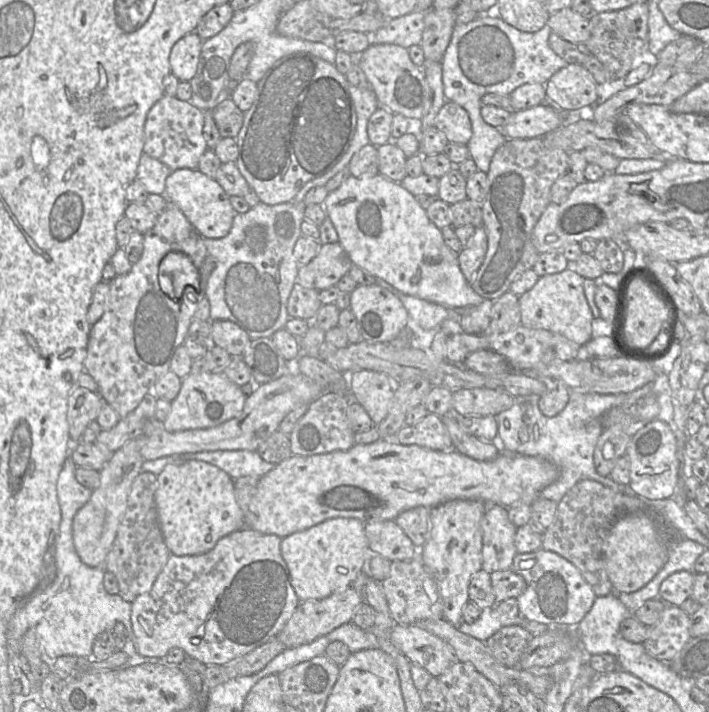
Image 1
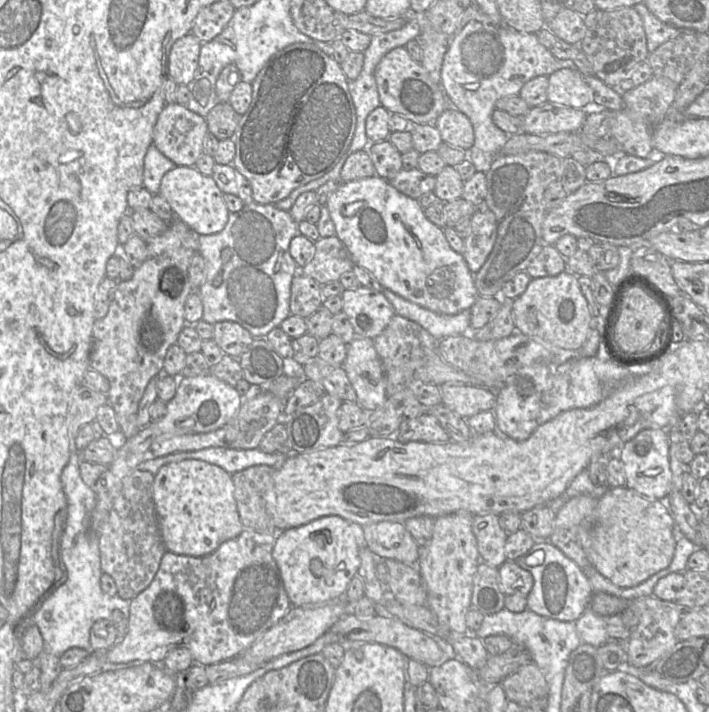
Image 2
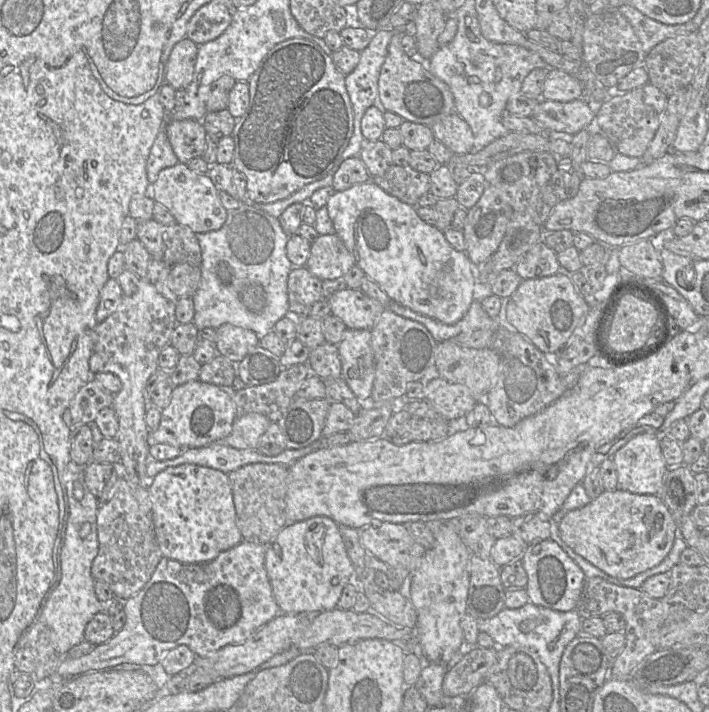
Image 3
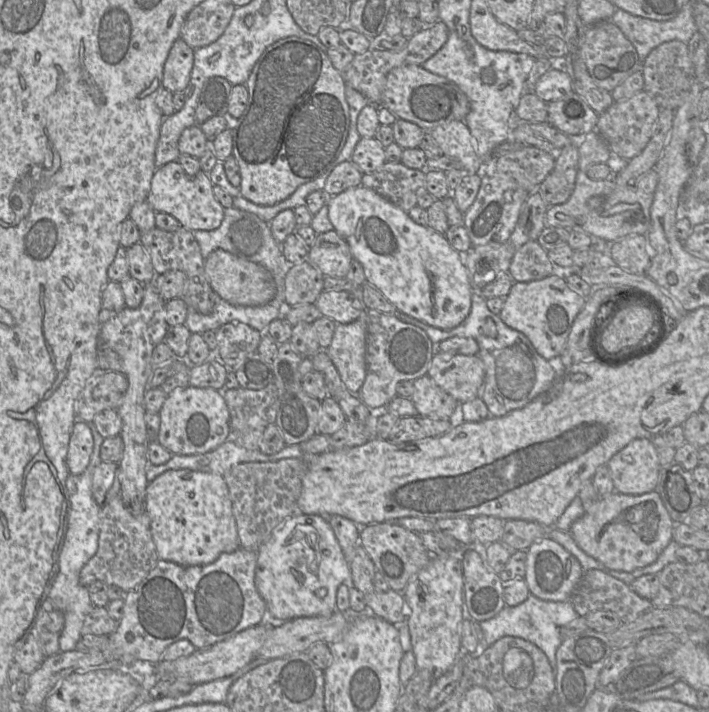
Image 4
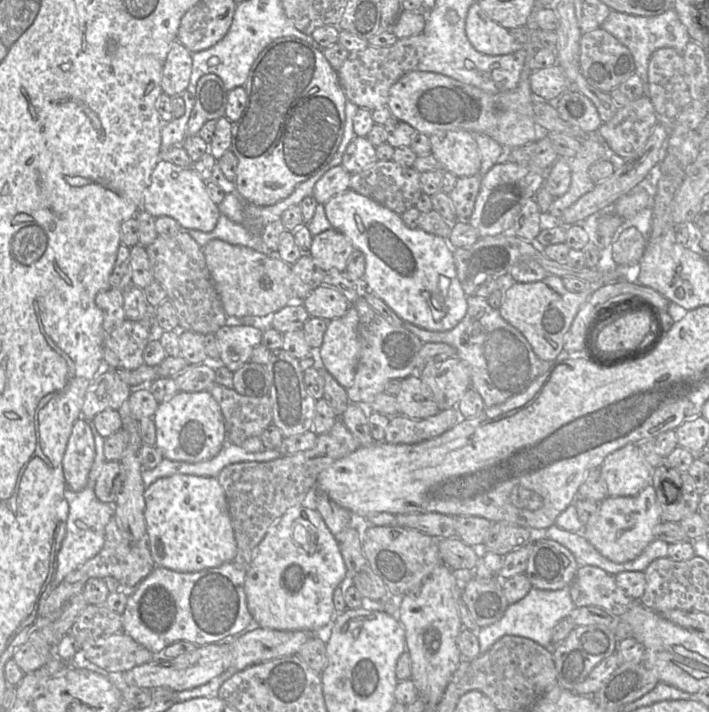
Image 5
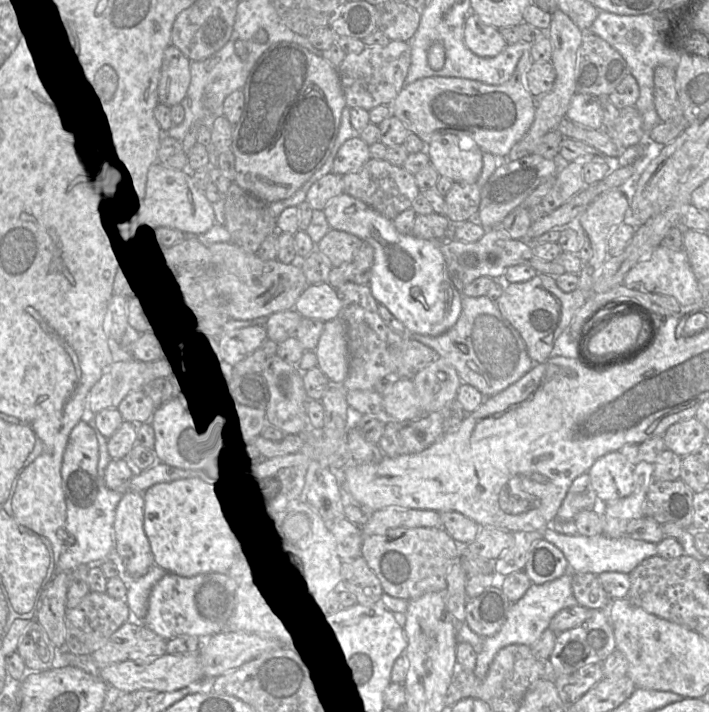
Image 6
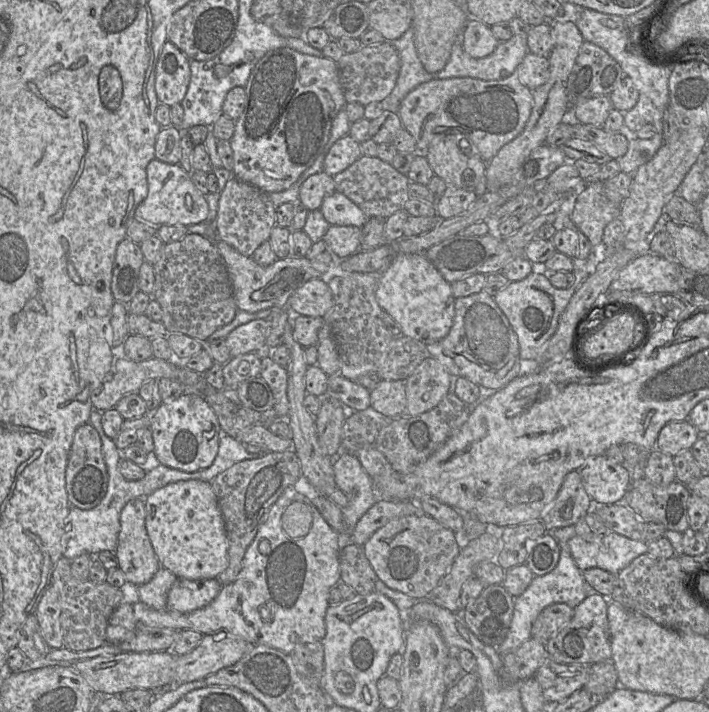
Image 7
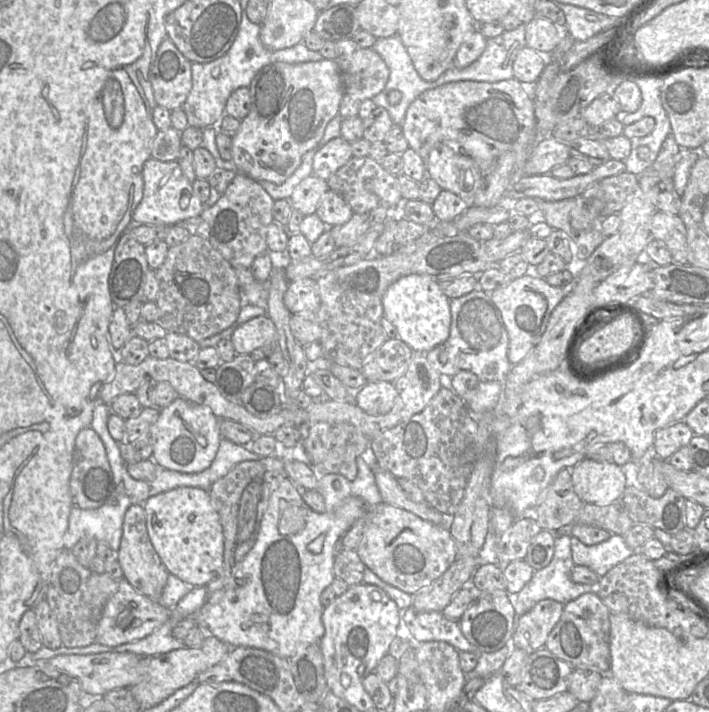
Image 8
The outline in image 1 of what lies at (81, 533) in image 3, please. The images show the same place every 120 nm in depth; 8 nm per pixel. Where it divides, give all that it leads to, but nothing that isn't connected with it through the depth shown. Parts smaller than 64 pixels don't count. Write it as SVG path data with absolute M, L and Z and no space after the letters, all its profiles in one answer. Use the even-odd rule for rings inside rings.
M68 456L65 459L65 462L63 464L63 467L59 473L58 479L57 479L57 484L56 484L56 489L57 489L57 498L58 498L58 502L59 502L59 506L60 506L60 511L61 511L61 521L60 521L60 526L59 526L59 532L56 538L56 542L55 542L55 553L54 553L54 562L55 562L55 577L54 580L39 594L37 594L36 596L34 596L29 602L27 602L23 607L21 607L19 610L16 611L16 613L13 615L13 617L10 619L9 621L9 626L7 628L7 640L8 640L8 672L9 672L9 654L12 653L12 669L14 671L15 674L17 674L17 676L19 677L19 679L22 682L22 694L24 696L28 696L31 695L33 692L33 685L30 682L28 676L22 671L22 668L20 666L20 659L19 659L19 655L22 653L22 638L24 636L24 634L26 633L26 631L31 628L31 627L35 627L36 628L36 632L37 632L37 637L40 641L40 644L42 646L42 654L43 652L45 654L47 654L51 659L57 659L60 656L63 655L72 655L72 656L76 656L76 657L87 657L87 658L92 658L92 648L93 648L93 642L95 640L95 637L103 632L103 631L111 631L114 628L115 624L120 622L123 623L126 627L126 631L127 631L127 638L131 639L133 638L133 642L134 642L134 634L132 631L132 623L131 623L131 608L132 605L130 602L124 600L119 594L110 594L105 590L104 584L103 584L103 577L104 577L104 572L105 572L105 568L104 566L98 566L98 567L90 567L87 566L86 564L84 564L80 557L78 556L75 547L74 547L74 543L73 543L73 534L72 534L72 522L73 522L73 518L76 514L76 512L85 504L87 503L87 501L90 499L91 494L92 494L92 490L88 487L83 486L82 484L80 484L76 478L75 478L75 469L76 469L76 465L73 462L73 460L71 459L70 456Z

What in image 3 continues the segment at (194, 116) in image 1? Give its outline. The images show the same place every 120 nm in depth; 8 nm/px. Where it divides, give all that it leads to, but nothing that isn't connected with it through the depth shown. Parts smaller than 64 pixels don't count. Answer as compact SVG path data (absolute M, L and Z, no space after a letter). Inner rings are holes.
M167 118L164 129L179 162L186 164L195 157L202 157L206 145L206 131L201 121Z

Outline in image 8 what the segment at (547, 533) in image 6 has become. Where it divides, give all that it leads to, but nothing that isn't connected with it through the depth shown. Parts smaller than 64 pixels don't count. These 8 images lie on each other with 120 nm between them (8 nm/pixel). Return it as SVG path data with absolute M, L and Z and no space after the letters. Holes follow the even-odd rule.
M616 534L611 535L606 541L591 546L572 536L571 550L574 565L586 566L599 577L603 577L636 552L627 546L623 536Z

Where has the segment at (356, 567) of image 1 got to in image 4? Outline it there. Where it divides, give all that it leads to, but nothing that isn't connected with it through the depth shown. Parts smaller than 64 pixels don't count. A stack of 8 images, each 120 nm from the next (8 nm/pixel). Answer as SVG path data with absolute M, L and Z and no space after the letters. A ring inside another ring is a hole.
M298 513L293 515L287 519L285 519L281 525L277 526L267 539L267 541L259 548L257 551L257 564L256 564L256 572L255 572L255 586L266 603L267 606L267 617L272 620L272 622L284 622L288 620L292 620L299 617L312 617L312 616L330 616L336 610L336 593L338 587L341 584L351 585L350 584L350 567L349 563L344 557L341 546L339 545L337 538L334 534L334 531L329 524L327 518L317 515L317 514L302 514ZM320 588L326 589L326 596L320 598L316 595L316 591Z

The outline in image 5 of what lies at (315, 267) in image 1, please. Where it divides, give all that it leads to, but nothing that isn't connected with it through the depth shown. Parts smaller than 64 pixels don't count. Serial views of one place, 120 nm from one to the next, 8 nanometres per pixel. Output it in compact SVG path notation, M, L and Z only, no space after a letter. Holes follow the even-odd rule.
M331 228L313 237L309 255L325 272L345 271L353 251L351 241Z

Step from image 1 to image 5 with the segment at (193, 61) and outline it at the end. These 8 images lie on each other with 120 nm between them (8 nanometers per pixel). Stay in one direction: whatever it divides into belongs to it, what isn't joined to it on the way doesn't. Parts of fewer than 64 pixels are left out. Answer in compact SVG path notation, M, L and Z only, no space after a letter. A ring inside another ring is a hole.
M175 40L165 59L161 87L163 93L181 95L187 88L192 72L192 53L178 40Z

